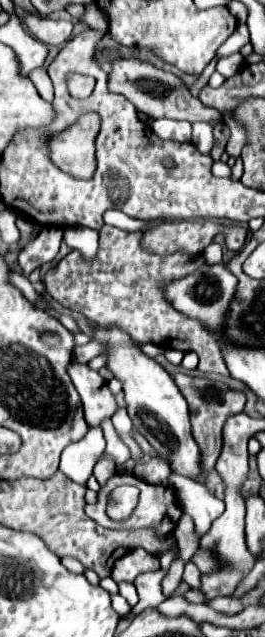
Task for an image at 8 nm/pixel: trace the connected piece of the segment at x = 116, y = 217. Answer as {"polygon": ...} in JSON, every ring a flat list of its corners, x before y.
{"polygon":[[111,209,111,211,105,213,105,223,107,223,107,225,121,227,121,229,127,229,127,231,135,231,135,229,141,229,141,227,143,227,143,221,131,219,131,217,127,217,125,213,115,211,115,209]]}

